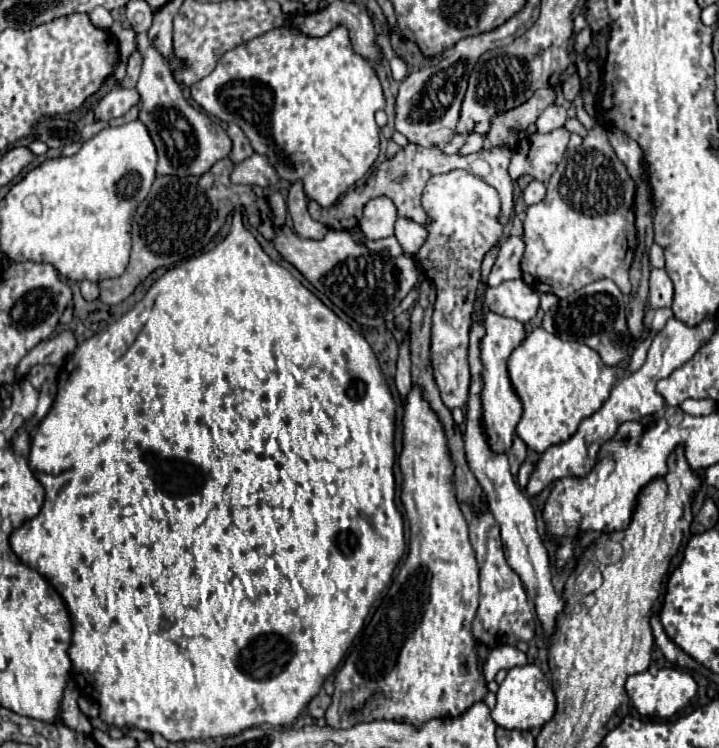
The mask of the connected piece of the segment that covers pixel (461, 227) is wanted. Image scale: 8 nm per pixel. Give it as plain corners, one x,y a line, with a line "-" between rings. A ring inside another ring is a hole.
450,171
436,175
428,181
422,193
422,209
430,217
426,223
428,239
420,247
416,261
426,271
426,277
436,285
436,303
432,315
432,345
430,359
434,369
434,379
440,389
442,401
448,409
464,407
468,399
470,367
468,367
468,331
470,313
474,311
476,291
480,283
480,263
484,253
502,237
500,217
500,197
494,187
476,179
468,171
-
452,355
456,359
456,387
450,387
444,371
442,357

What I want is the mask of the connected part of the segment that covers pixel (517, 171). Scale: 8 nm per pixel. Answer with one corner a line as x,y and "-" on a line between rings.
564,127
548,133
548,135
528,135
518,143
518,149
514,151
514,157
510,161
510,177
516,181
520,175
528,173
536,181
546,183
552,173
556,171
556,165
564,157
568,145
568,131

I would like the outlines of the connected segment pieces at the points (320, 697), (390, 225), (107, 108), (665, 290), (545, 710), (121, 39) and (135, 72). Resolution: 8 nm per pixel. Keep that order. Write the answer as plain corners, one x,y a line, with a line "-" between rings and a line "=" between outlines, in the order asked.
320,691
320,693
310,701
310,705
308,705
308,715
314,717
314,719
320,719
320,717
324,717
328,705
330,705
330,695
326,695
324,691
=
372,199
364,207
364,215
360,219
360,229
368,239
384,239
394,233
396,223
396,207
392,199
=
112,89
96,107
96,119
110,121
126,115
134,105
140,103
140,93
136,89
=
652,269
650,273
650,307
660,309
660,307
670,307
674,299
674,287
672,281
666,273
666,269
=
524,665
524,667
510,669
504,683
500,685
496,697
498,697
498,703
492,711
492,719
498,727
508,729
508,731
512,731
512,729
530,731
534,727
540,729
556,713
556,697
552,693
552,685
536,665
=
114,21
110,32
115,36
119,46
120,60
127,63
135,48
135,33
129,28
124,28
120,22
=
136,51
128,61
128,73
126,73
126,79
122,81
120,87
136,87
136,81
138,81
138,75
140,75
140,63
142,63
142,57

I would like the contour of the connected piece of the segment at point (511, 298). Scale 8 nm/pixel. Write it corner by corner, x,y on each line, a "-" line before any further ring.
522,279
518,281
504,281
498,287
488,287
484,295
484,305
504,317
516,321
530,321
540,305
540,293
528,287

